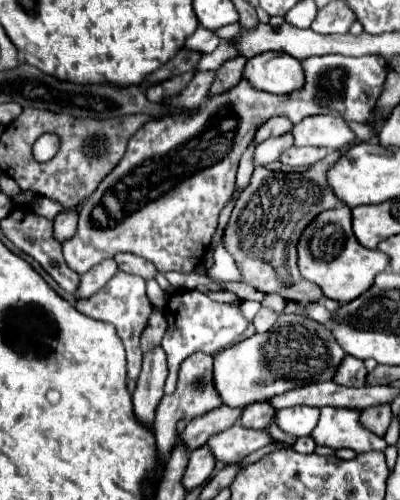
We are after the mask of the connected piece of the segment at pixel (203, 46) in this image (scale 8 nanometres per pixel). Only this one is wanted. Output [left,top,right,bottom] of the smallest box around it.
[184,28,220,54]

